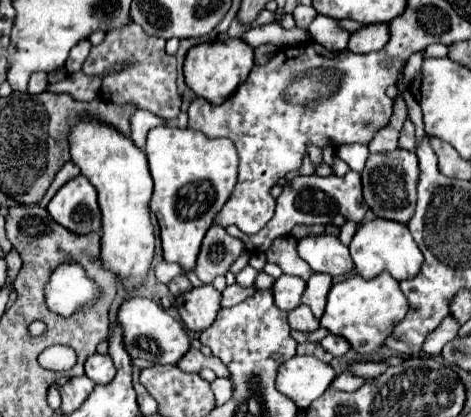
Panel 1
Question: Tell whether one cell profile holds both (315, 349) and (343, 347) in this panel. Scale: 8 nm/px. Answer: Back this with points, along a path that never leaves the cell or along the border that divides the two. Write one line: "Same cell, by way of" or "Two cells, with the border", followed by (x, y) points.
Two cells, with the border (320, 342), (321, 346), (324, 346), (324, 349), (327, 350), (327, 352), (330, 352), (334, 357)

